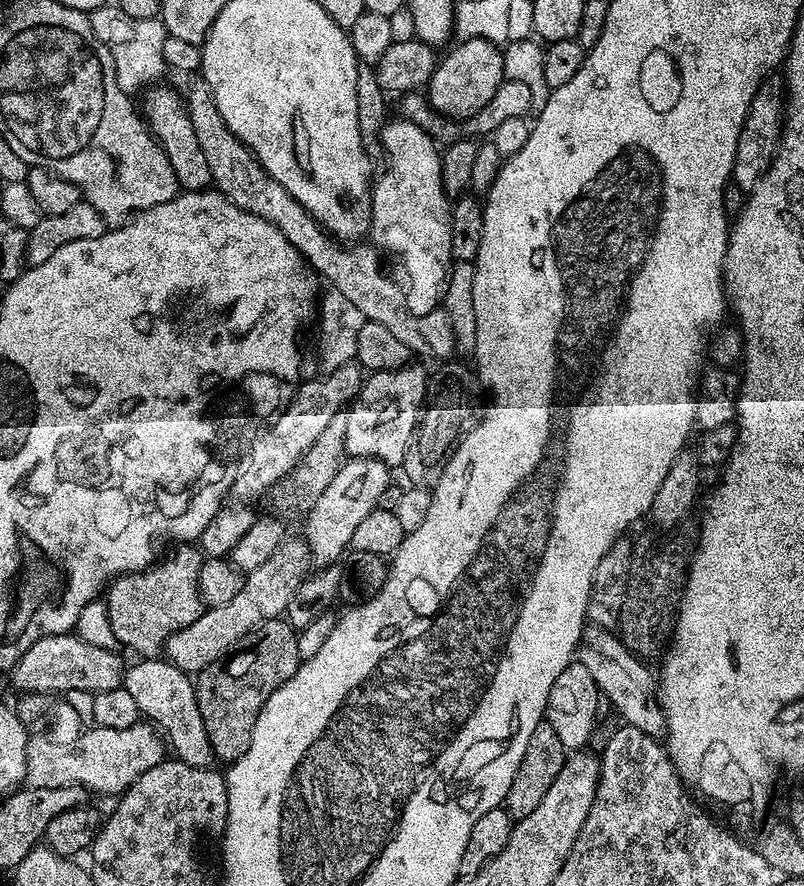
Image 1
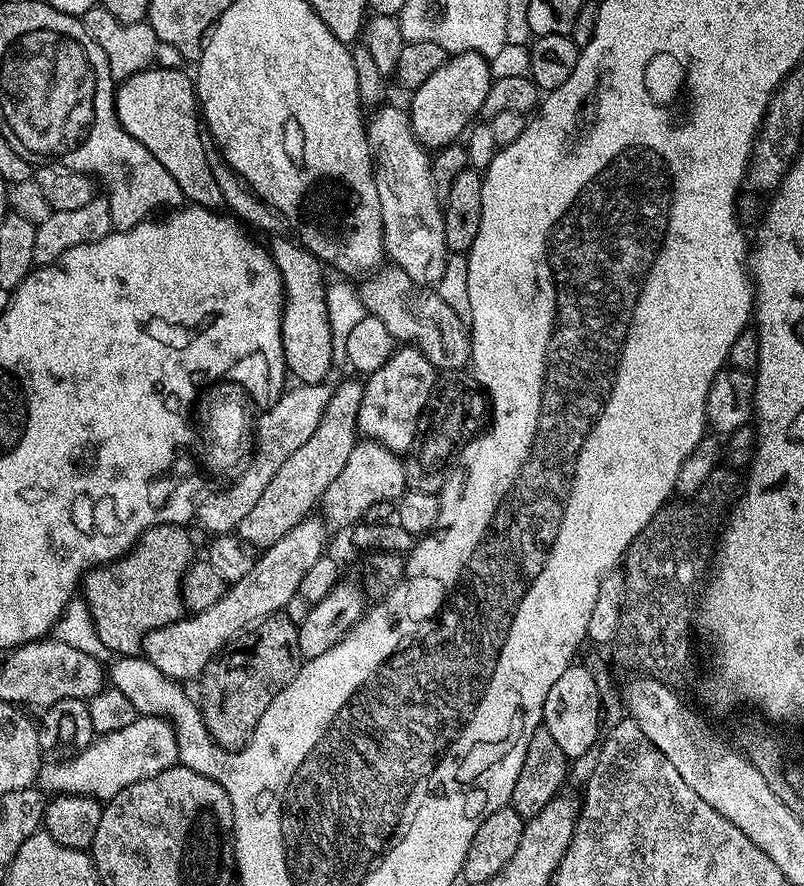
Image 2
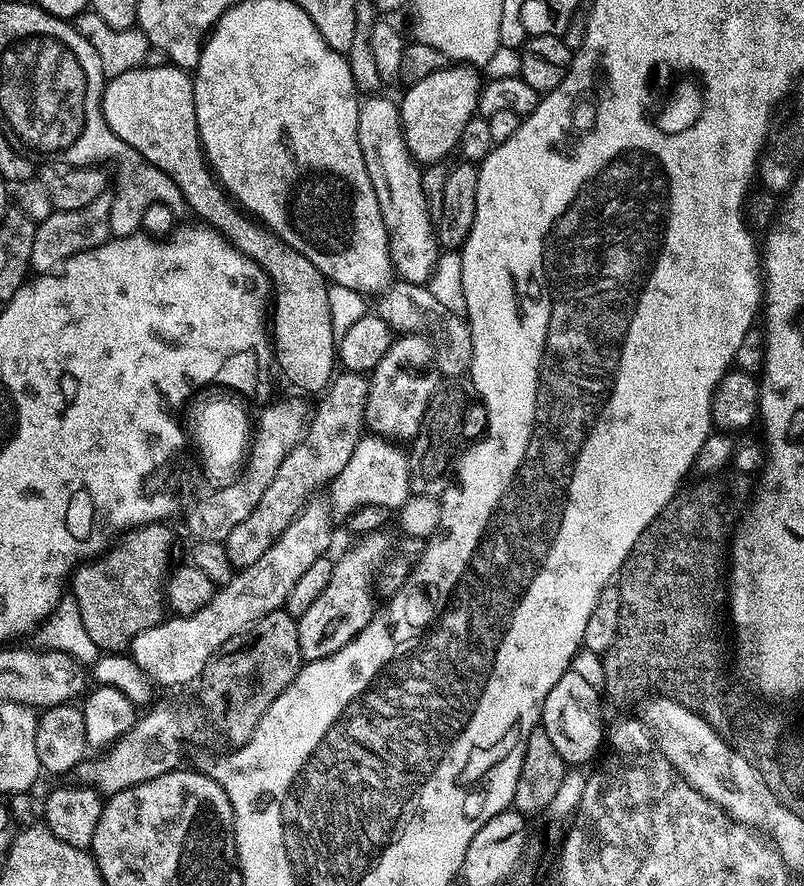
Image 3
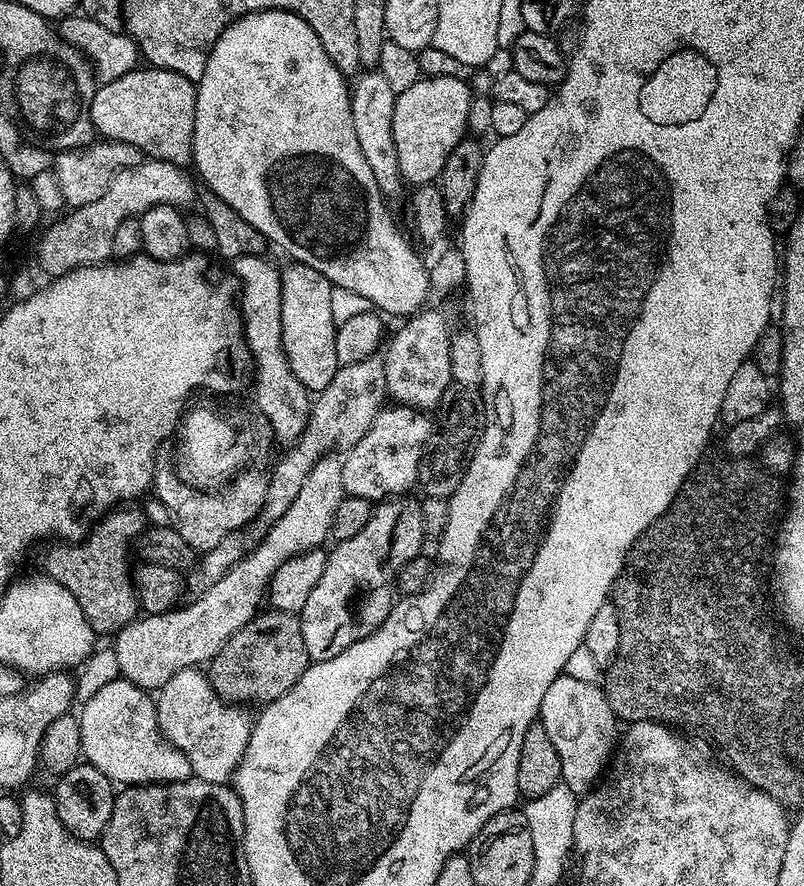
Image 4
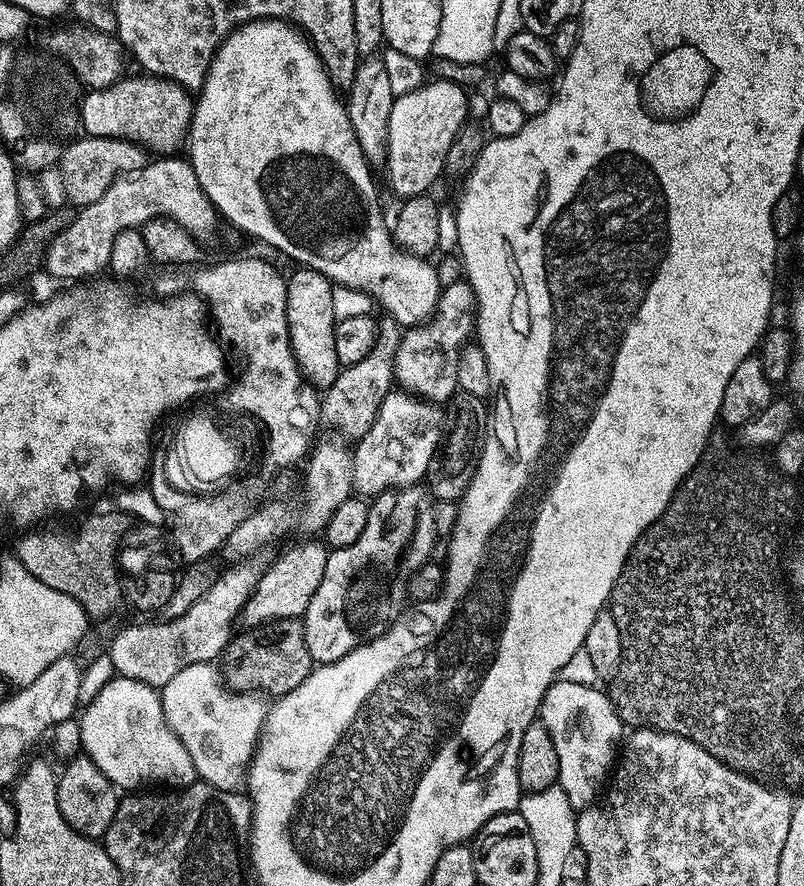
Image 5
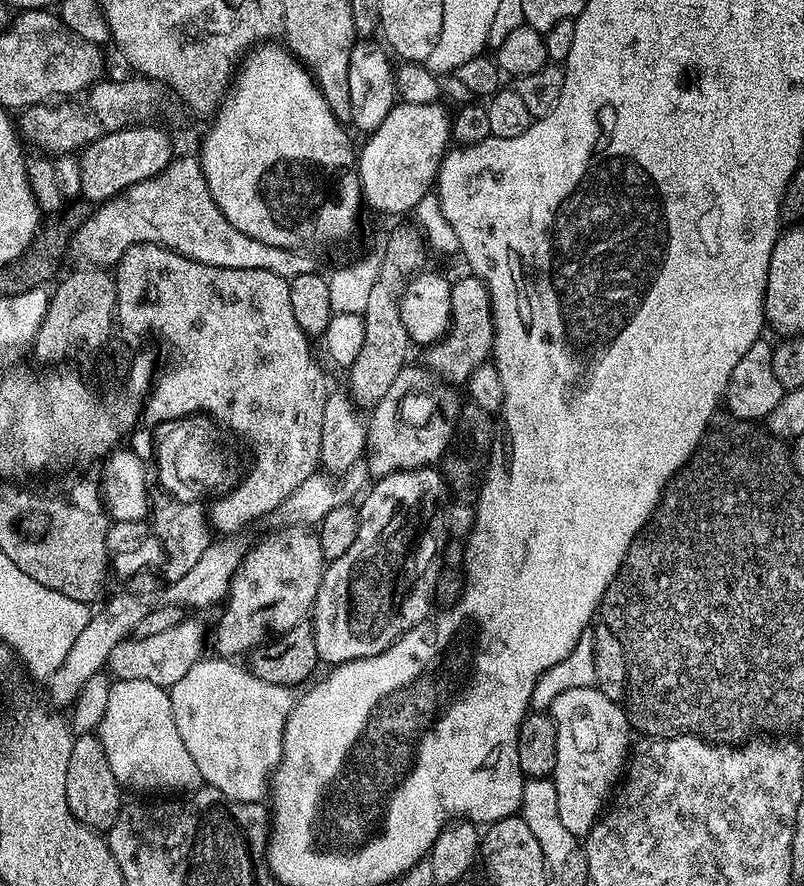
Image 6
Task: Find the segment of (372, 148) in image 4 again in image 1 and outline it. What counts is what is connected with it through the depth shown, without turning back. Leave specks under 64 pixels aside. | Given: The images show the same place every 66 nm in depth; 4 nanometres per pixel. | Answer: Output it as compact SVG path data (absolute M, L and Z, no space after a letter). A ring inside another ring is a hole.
M389 119L380 131L382 152L388 155L388 169L375 181L372 189L372 226L370 240L381 253L389 252L404 267L408 279L404 293L408 309L414 315L422 316L437 311L448 281L450 265L453 263L450 250L450 218L452 210L450 197L444 192L440 173L441 153L436 150L437 141L413 120Z

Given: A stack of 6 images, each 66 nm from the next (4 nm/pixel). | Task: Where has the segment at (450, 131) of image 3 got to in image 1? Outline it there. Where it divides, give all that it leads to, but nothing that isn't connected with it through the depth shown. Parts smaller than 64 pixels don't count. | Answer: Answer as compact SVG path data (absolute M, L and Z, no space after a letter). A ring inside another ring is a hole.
M464 38L457 48L449 47L437 63L430 82L426 85L426 99L433 112L452 120L464 120L475 117L482 106L494 98L498 86L504 83L504 53L489 40Z

